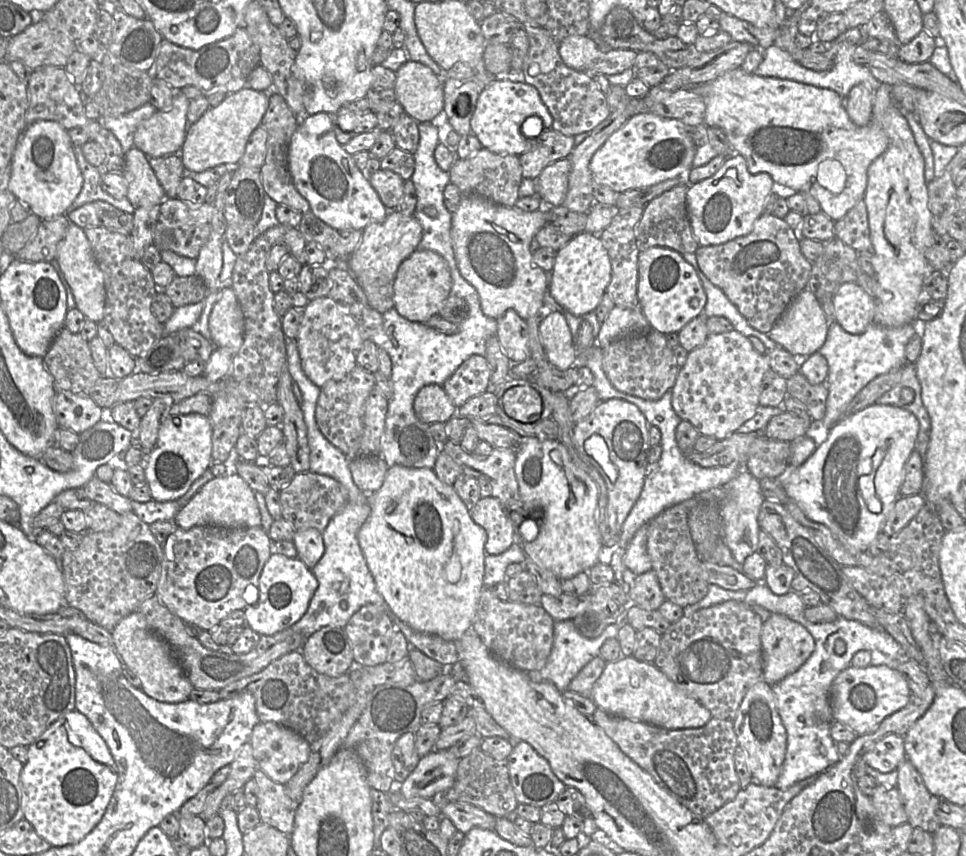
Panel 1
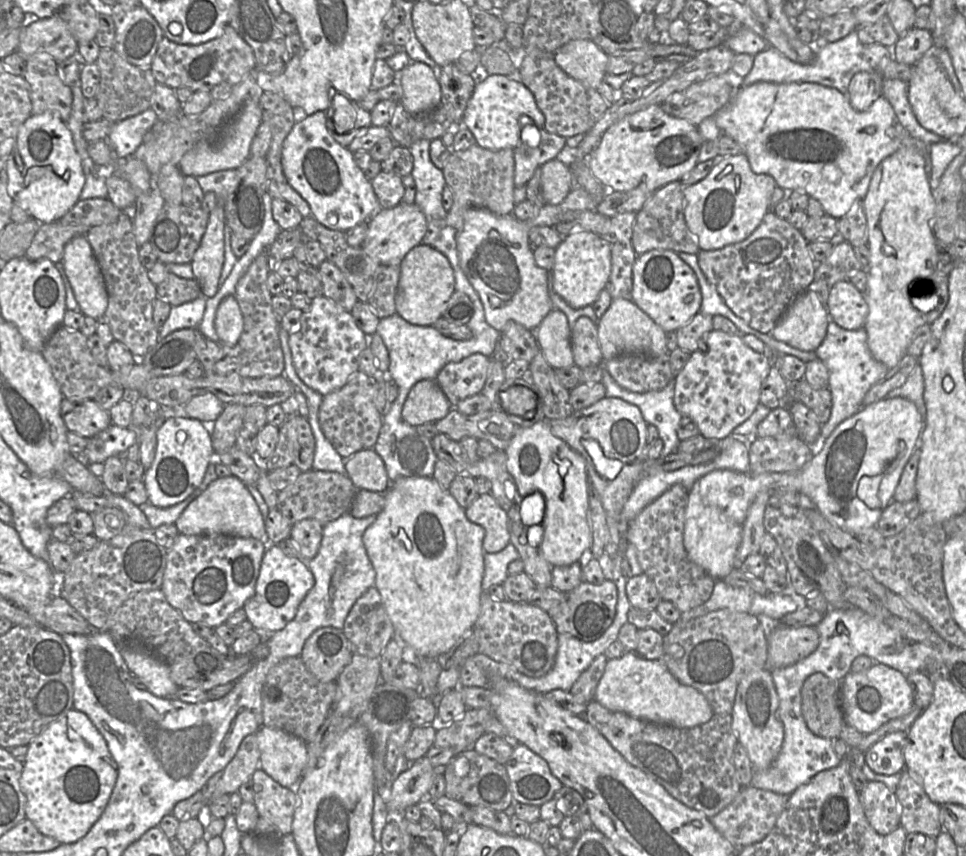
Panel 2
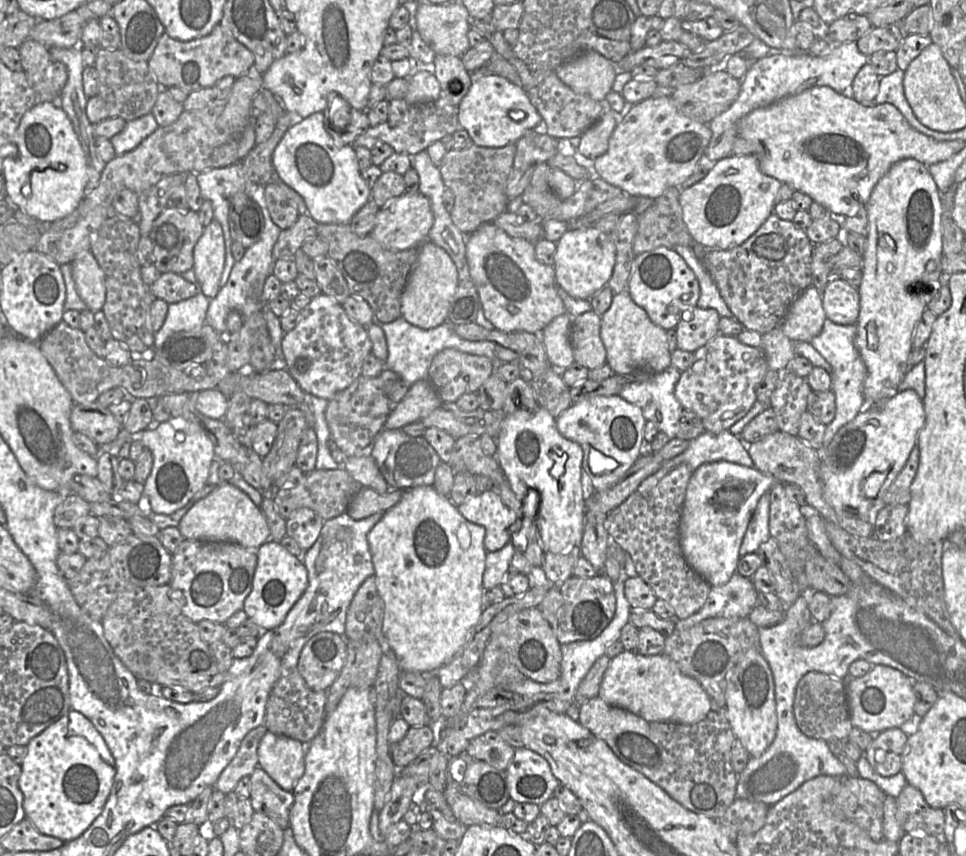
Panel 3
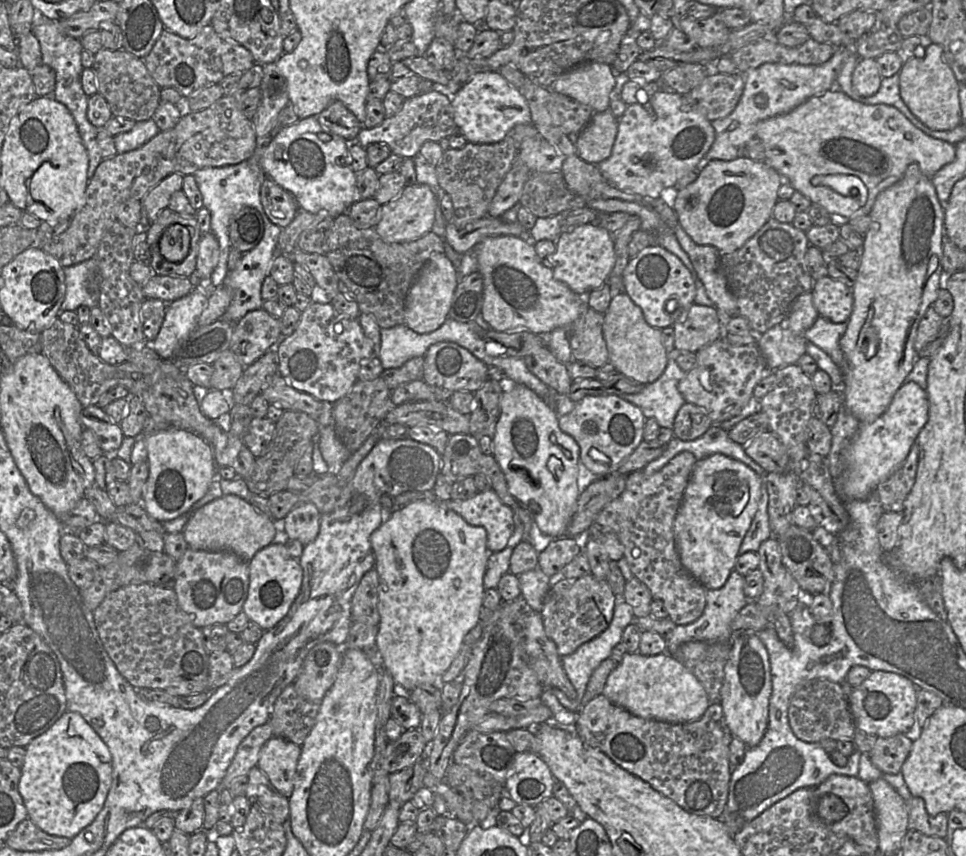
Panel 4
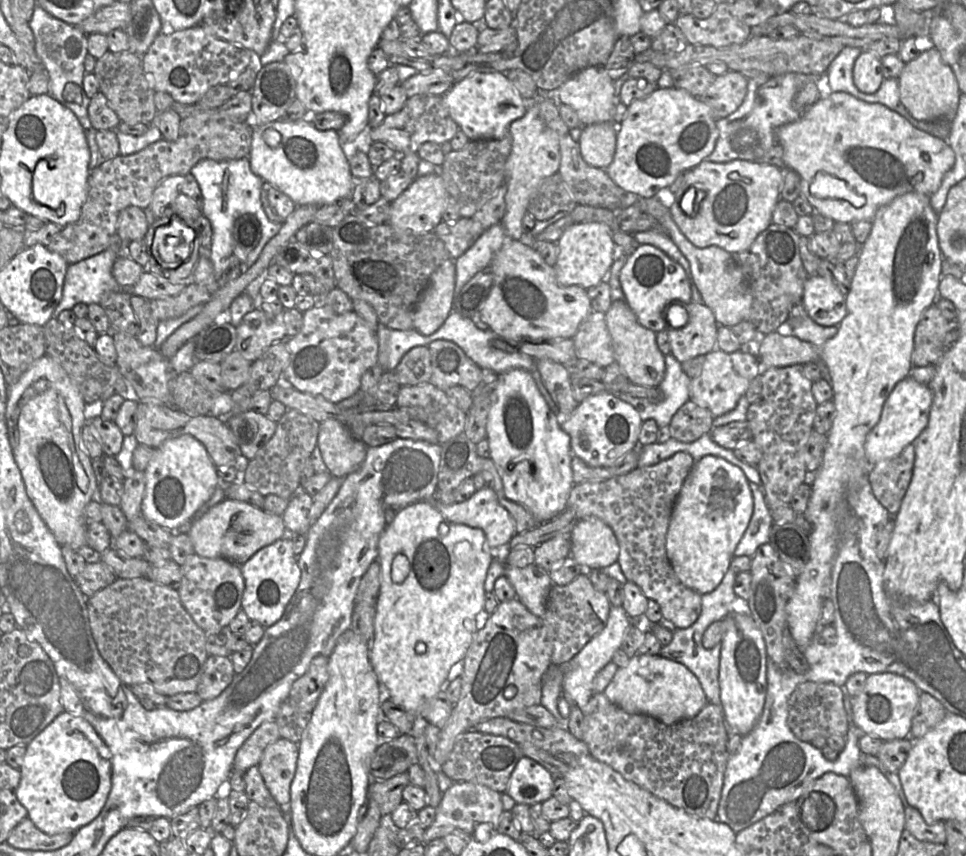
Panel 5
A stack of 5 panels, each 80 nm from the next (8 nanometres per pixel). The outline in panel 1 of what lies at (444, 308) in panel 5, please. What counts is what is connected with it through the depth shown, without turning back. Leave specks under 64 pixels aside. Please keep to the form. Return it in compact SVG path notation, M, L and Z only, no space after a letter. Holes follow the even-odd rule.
M417 249L401 263L397 271L394 280L394 307L402 317L424 323L439 313L450 295L451 287L452 278L445 259L434 251Z

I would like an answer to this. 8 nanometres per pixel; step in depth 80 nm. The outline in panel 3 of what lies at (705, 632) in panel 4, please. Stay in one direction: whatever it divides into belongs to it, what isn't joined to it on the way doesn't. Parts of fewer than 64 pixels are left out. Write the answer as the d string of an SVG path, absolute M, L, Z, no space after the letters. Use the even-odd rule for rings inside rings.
M736 572L726 584L711 586L708 598L702 608L686 619L677 619L675 629L686 630L713 617L748 617L758 604L758 592L752 581Z

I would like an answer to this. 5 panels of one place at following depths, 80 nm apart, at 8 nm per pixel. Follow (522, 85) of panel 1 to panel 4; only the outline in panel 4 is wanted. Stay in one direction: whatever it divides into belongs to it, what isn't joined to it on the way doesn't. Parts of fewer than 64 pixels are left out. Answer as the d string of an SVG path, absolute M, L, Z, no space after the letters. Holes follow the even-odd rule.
M499 72L475 74L451 99L454 122L468 142L497 143L517 125L531 124L531 112L520 90L513 87Z

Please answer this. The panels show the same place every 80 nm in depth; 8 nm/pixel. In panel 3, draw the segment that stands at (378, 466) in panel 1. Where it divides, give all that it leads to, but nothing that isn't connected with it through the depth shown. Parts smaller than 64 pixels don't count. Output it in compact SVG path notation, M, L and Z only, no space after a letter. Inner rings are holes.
M370 454L347 458L344 469L350 474L358 487L368 487L380 494L390 491L390 487Z

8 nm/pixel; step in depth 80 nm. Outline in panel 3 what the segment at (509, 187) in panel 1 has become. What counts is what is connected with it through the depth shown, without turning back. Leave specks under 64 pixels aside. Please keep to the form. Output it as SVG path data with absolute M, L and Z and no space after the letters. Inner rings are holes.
M472 144L467 149L451 149L445 154L439 169L444 185L454 195L451 219L462 233L471 234L483 223L492 222L506 211L509 199L505 190L515 153L516 144L501 148L480 147Z

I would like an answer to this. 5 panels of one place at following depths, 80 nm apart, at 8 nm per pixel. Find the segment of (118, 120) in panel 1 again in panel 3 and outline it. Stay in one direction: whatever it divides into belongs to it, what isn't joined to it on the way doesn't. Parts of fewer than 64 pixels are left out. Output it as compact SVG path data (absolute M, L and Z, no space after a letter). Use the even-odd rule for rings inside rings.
M152 113L127 121L123 130L110 139L116 156L134 150L158 127Z

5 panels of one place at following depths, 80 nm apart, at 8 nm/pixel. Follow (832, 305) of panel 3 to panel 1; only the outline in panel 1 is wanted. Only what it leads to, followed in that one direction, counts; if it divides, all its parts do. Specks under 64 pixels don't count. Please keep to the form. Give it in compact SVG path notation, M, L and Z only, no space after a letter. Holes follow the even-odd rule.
M845 282L832 298L835 320L851 334L863 333L874 323L876 300L856 282Z

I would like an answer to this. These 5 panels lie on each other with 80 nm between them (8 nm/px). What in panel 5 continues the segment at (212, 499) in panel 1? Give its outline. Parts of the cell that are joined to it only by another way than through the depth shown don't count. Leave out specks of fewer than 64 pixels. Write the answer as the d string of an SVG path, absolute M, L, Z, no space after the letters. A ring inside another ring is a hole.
M226 498L196 520L188 535L195 554L205 558L224 558L242 565L261 548L282 539L284 533L282 516L268 513L243 501Z

